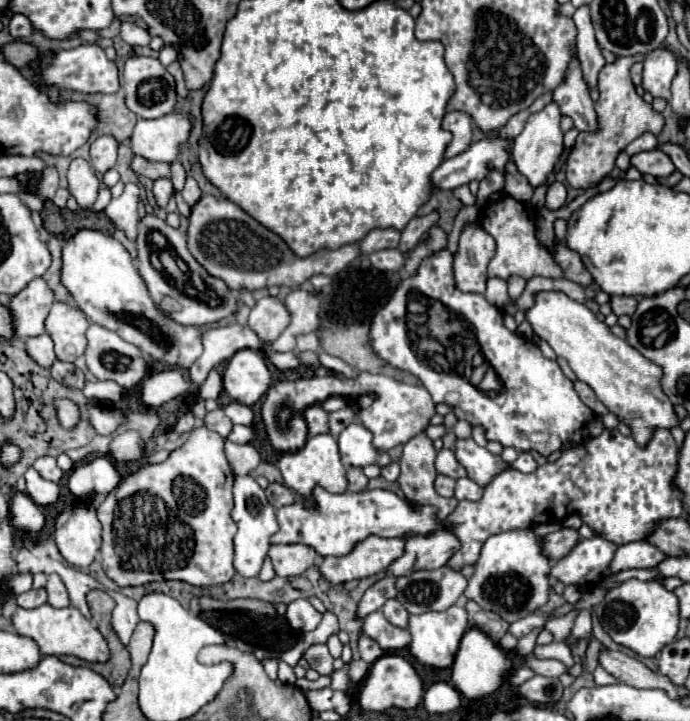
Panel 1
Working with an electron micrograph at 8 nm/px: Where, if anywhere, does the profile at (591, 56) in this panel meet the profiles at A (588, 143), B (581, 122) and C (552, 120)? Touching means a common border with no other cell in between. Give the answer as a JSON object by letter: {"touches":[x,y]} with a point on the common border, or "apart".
{"A":{"touches":[598,74]},"B":{"touches":[582,73]},"C":"apart"}

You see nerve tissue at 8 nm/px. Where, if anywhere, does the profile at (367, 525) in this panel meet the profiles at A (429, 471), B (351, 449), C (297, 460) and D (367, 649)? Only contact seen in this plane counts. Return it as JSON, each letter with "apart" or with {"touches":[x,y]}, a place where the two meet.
{"A":{"touches":[422,504]},"B":"apart","C":{"touches":[323,489]},"D":"apart"}

